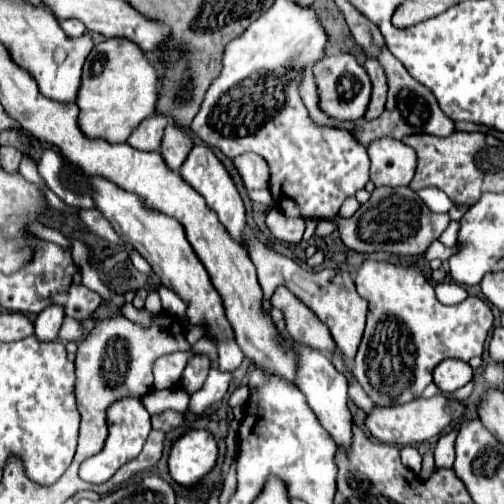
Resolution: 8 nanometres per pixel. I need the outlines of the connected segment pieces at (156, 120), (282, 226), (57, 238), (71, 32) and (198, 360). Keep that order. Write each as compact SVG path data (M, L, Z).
M155 113L153 117L147 117L145 121L141 121L141 125L131 133L127 143L139 151L159 151L161 137L165 133L167 123L169 123L167 115Z
M271 209L267 219L265 219L267 227L271 229L271 233L287 243L301 243L303 239L303 231L305 231L305 221L301 217L285 217L285 213L281 213L281 209Z
M39 221L29 223L27 231L32 232L43 240L56 243L65 249L71 249L70 241L61 232L47 227Z
M65 19L65 21L61 21L61 27L69 37L79 37L85 33L85 25L77 19Z
M195 355L185 371L183 371L183 377L181 377L181 385L189 391L189 393L195 393L197 389L201 389L205 377L207 377L207 371L209 371L209 359L203 357L203 355Z

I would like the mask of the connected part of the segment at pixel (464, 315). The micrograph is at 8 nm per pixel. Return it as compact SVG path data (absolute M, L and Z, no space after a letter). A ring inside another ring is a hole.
M365 261L355 277L357 293L369 303L367 329L355 357L353 373L361 383L363 391L373 403L381 407L391 407L399 403L409 403L419 399L423 389L431 383L431 371L447 357L469 361L483 353L487 331L493 325L493 313L485 301L479 297L467 297L457 305L441 305L435 297L433 285L415 267L397 267L383 261Z

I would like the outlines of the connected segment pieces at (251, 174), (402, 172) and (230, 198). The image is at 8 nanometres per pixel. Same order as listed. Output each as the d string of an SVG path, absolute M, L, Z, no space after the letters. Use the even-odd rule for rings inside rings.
M243 153L243 155L235 157L233 163L239 169L247 191L267 189L269 187L271 173L269 173L269 165L267 165L267 161L263 157L259 157L255 153Z
M381 137L367 147L375 187L409 187L415 177L415 151L393 137Z
M195 145L191 149L191 153L187 155L185 163L181 165L179 169L181 177L197 191L205 197L207 201L207 207L211 207L217 215L219 215L219 221L225 225L225 229L229 231L229 235L235 239L235 241L243 241L245 235L247 235L247 223L245 223L245 205L243 205L243 199L229 175L229 171L225 169L225 165L215 157L215 153L207 147L207 145Z

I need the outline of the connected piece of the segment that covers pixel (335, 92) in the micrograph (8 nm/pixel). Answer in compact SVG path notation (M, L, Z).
M351 53L325 57L313 67L313 73L319 87L321 109L325 113L329 113L335 119L345 119L345 121L361 119L365 115L365 109L371 97L371 81L369 81L369 75L365 73L365 67L359 65Z

